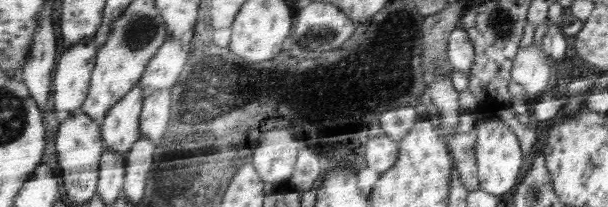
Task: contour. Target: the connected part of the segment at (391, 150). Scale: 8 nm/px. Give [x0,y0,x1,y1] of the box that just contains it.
[365,135,398,174]

